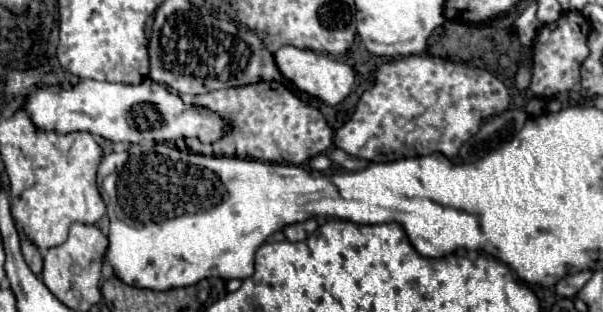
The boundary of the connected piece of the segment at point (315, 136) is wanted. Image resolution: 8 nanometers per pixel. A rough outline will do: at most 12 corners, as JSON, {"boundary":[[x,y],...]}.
{"boundary":[[278,82],[192,96],[230,120],[204,156],[304,164],[332,128]]}

